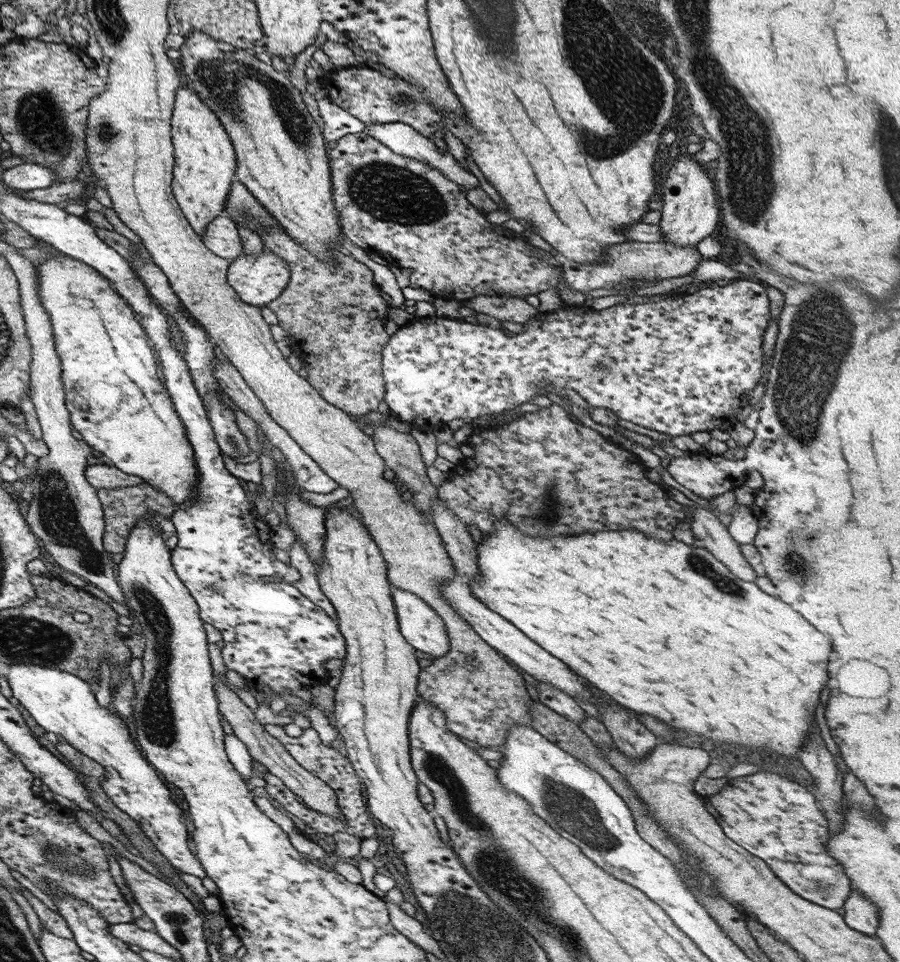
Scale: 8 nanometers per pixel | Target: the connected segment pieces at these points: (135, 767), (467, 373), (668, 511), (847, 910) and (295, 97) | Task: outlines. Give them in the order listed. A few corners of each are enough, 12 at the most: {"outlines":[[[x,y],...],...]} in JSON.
{"outlines":[[[71,673],[5,678],[45,732],[103,766],[99,786],[173,867],[203,879],[181,809],[127,720]],[[764,284],[437,315],[381,350],[425,432],[570,388],[672,437],[727,430],[762,376]],[[555,400],[436,488],[469,532],[637,529],[685,505]],[[853,886],[843,921],[859,935],[875,935],[879,910]],[[192,33],[183,74],[237,181],[333,262],[327,145],[299,90],[250,51]]]}

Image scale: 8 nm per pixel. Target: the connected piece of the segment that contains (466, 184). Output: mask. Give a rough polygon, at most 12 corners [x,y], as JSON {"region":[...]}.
{"region":[[401,122],[364,124],[399,156],[427,163],[459,188],[479,186],[430,137]]}

